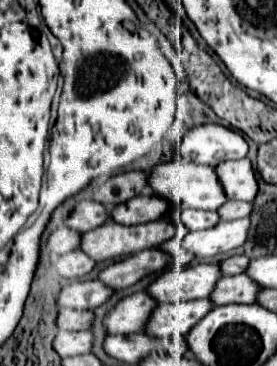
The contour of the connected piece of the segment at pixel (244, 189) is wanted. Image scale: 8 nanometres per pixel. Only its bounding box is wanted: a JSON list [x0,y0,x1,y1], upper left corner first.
[216,158,258,202]

